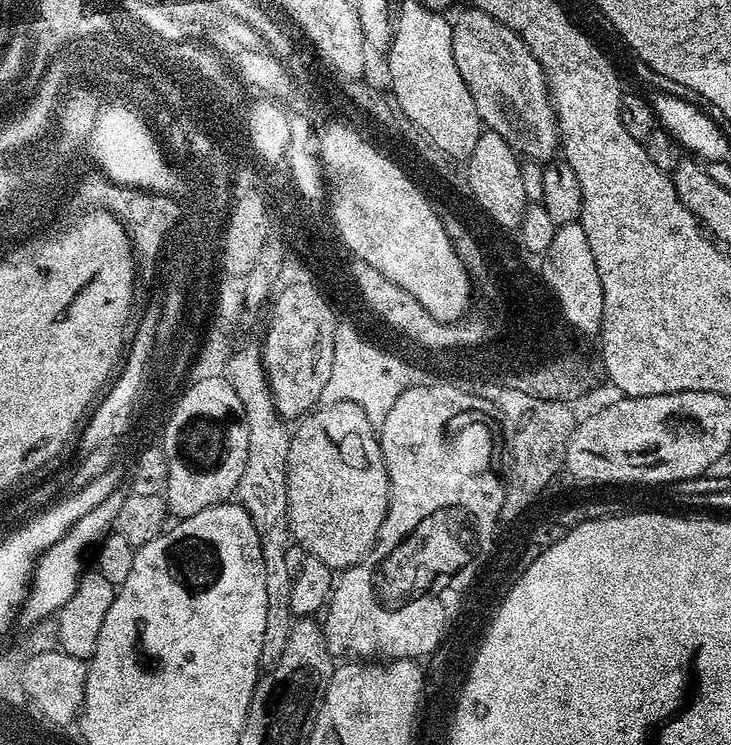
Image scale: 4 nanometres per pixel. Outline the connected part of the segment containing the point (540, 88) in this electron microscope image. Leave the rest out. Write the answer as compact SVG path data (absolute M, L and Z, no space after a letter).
M475 6L452 20L452 49L454 50L454 66L458 66L458 74L462 74L462 82L466 82L466 90L474 98L474 106L478 106L481 125L494 134L502 134L508 145L521 157L537 162L547 162L557 155L560 148L560 131L556 129L556 112L552 108L552 97L548 94L548 79L544 77L538 58L522 42L514 30L502 26L490 14L478 10Z

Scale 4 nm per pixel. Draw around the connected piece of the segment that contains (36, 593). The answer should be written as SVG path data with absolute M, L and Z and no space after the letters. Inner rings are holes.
M117 494L111 496L106 502L102 502L102 506L94 506L94 510L90 510L90 514L78 518L78 522L74 522L74 526L70 526L70 530L65 536L58 538L58 542L54 542L54 546L50 546L50 550L43 552L36 563L35 570L32 571L28 597L24 599L24 605L18 613L19 623L24 623L25 629L33 628L38 622L55 616L62 610L62 606L66 606L66 602L70 602L86 568L84 555L87 554L88 547L91 544L92 547L99 545L100 541L113 531L118 518L118 510L122 510L123 501L124 496Z

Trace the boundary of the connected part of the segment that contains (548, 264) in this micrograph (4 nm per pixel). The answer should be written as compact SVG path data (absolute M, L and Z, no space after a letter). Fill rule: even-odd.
M579 222L559 225L554 242L550 242L550 250L543 253L542 260L544 276L553 288L554 298L564 303L572 329L595 337L602 322L602 278L598 278L594 250L590 250L590 242L586 242L586 230L582 230Z

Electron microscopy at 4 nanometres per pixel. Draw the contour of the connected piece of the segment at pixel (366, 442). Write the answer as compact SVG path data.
M354 402L324 404L309 412L297 424L300 425L294 428L292 432L290 454L288 455L288 530L291 539L300 544L307 552L307 555L326 562L328 568L333 570L353 568L355 564L360 563L365 556L371 553L372 547L376 545L378 530L388 513L388 475L386 474L386 462L382 458L380 437L377 429L370 422L370 418L366 418L362 406L354 406Z

